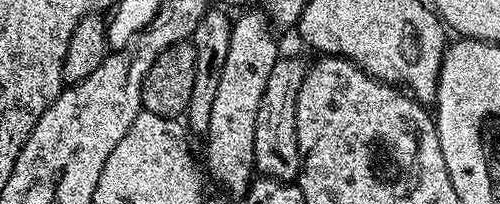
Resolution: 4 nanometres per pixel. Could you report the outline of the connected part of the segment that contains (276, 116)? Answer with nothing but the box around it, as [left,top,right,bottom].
[254,56,307,182]

